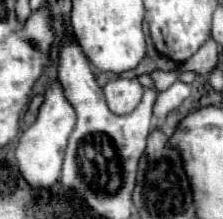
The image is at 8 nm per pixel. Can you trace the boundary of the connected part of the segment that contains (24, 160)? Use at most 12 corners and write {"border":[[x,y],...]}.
{"border":[[59,81],[17,143],[25,181],[47,189],[61,177],[75,109]]}

